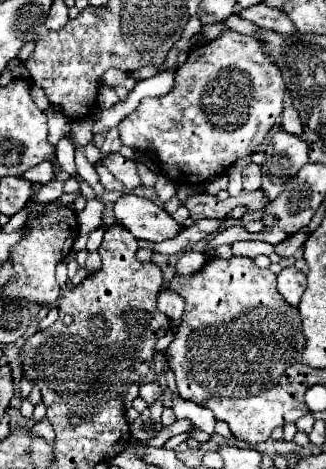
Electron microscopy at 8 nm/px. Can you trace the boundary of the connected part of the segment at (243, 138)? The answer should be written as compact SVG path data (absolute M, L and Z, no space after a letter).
M225 31L219 39L205 45L195 45L189 51L187 61L177 67L173 89L163 97L143 99L139 107L117 125L117 129L123 145L135 151L153 151L155 159L159 161L159 169L165 177L169 177L169 181L175 185L201 185L211 177L225 173L225 169L237 159L255 153L257 145L263 143L265 135L281 115L285 91L287 87L283 73L277 65L273 65L269 53L263 49L263 43L249 35Z

